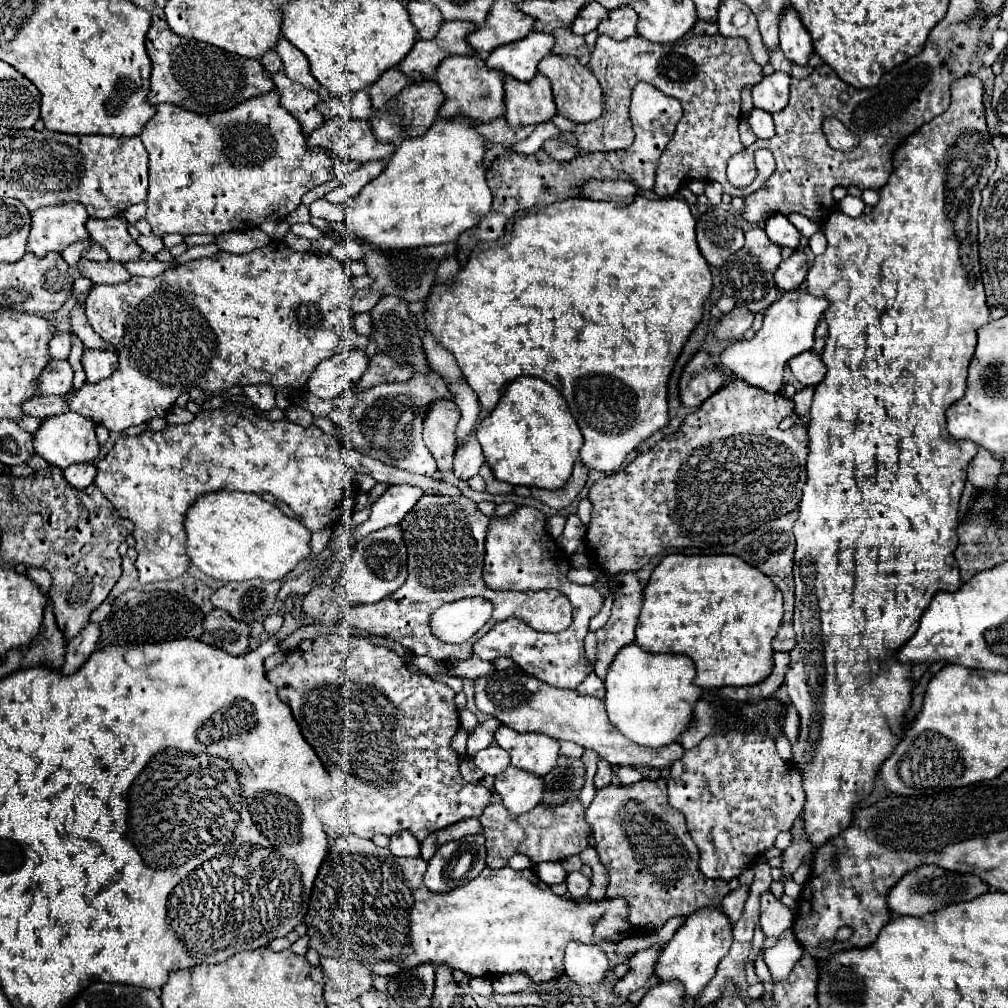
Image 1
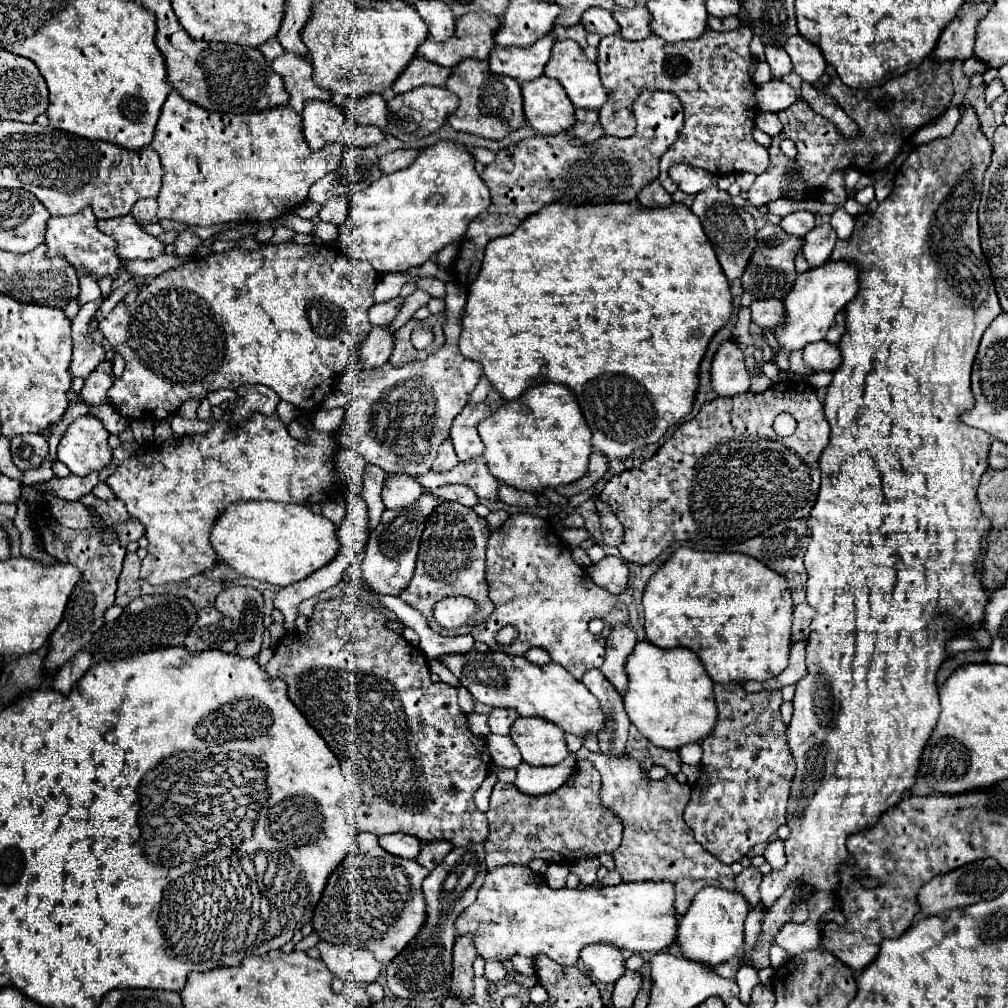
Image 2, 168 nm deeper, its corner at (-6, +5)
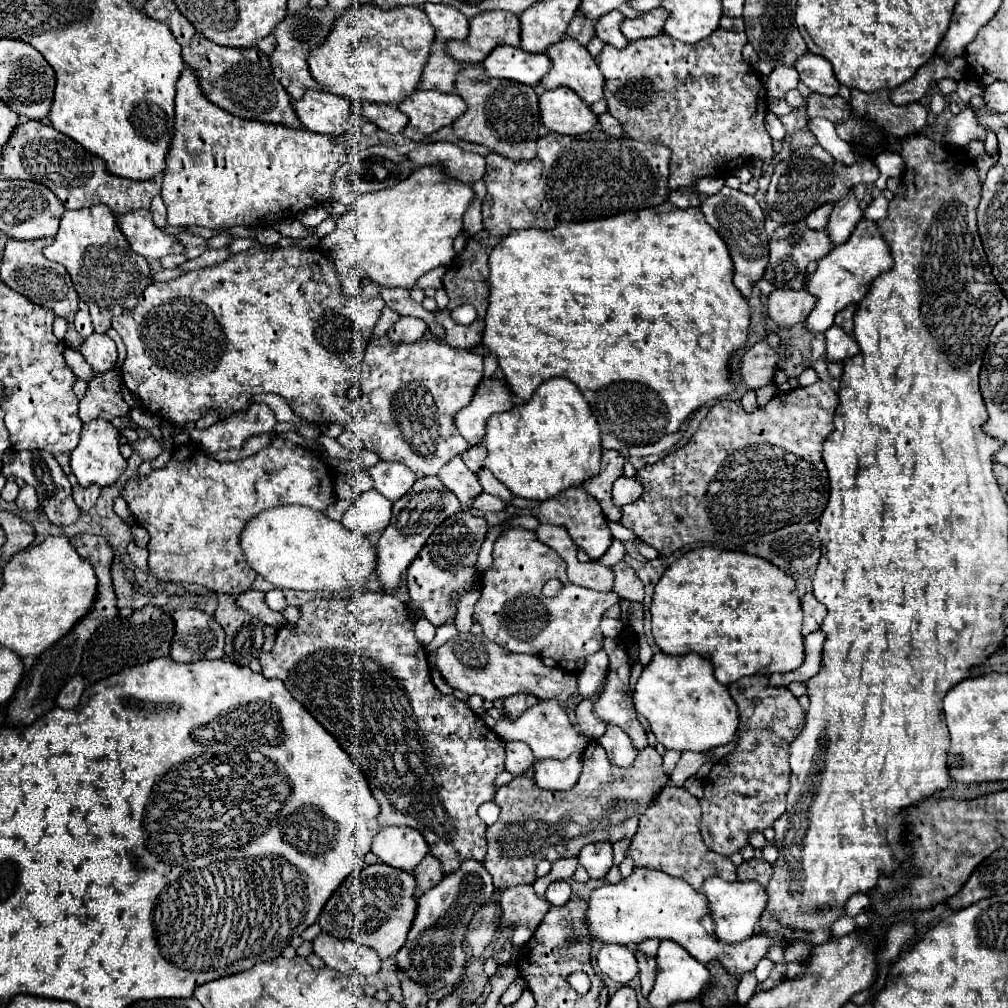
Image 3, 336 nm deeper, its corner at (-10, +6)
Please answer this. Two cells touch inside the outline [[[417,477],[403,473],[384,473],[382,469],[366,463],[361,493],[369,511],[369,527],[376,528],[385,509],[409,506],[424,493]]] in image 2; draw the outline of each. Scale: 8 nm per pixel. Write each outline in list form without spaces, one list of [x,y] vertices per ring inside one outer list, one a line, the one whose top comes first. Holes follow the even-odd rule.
[[[366,463],[363,474],[363,491],[361,493],[369,511],[369,527],[376,528],[380,522],[381,514],[384,513],[385,506],[381,499],[381,492],[387,473],[371,463]]]
[[[390,473],[385,476],[381,499],[385,509],[409,506],[424,493],[424,489],[415,476]]]

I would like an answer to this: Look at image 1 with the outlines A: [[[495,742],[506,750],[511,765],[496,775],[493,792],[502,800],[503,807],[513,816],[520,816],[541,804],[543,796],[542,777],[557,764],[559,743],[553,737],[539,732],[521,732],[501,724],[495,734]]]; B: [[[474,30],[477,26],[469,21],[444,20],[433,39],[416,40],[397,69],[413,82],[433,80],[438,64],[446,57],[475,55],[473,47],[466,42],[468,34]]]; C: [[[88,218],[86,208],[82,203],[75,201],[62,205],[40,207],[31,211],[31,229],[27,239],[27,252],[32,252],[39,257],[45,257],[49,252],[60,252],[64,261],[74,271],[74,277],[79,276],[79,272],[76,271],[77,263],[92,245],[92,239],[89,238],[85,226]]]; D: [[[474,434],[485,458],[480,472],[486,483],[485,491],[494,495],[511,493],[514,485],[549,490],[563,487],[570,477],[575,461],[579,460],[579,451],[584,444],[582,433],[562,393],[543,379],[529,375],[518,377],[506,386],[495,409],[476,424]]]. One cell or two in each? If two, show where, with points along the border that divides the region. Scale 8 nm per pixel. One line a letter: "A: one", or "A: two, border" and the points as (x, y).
A: two, border (511, 764), (526, 770), (541, 778)
B: one
C: two, border (88, 238), (75, 240), (60, 252)
D: two, border (485, 461), (497, 478), (508, 482), (512, 486)

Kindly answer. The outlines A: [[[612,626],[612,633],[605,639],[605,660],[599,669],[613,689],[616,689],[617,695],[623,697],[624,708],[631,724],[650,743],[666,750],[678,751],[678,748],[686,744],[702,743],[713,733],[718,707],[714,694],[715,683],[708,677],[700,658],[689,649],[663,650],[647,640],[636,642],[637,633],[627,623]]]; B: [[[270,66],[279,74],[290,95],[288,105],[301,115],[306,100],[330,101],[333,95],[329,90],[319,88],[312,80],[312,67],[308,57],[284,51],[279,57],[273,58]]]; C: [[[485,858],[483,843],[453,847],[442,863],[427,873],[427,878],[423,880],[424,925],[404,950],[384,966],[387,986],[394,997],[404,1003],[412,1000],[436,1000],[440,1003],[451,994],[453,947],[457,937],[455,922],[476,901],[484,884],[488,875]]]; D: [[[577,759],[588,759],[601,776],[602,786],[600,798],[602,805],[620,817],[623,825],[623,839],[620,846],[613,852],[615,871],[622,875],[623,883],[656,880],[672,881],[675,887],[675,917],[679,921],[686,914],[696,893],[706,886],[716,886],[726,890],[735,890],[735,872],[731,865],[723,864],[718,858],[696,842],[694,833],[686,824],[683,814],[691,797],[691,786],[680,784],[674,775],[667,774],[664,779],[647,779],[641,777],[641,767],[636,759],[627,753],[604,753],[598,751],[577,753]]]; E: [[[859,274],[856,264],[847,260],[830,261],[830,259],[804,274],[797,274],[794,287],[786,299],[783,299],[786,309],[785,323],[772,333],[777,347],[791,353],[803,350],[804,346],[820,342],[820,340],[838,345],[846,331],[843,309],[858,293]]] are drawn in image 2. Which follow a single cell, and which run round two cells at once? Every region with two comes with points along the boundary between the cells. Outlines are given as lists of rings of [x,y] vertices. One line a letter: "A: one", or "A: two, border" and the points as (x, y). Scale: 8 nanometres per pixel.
A: two, border (637, 642), (625, 661), (624, 670), (628, 683), (626, 693), (622, 696)
B: one
C: one
D: one
E: two, border (842, 311), (840, 310), (835, 314), (825, 333), (825, 339)

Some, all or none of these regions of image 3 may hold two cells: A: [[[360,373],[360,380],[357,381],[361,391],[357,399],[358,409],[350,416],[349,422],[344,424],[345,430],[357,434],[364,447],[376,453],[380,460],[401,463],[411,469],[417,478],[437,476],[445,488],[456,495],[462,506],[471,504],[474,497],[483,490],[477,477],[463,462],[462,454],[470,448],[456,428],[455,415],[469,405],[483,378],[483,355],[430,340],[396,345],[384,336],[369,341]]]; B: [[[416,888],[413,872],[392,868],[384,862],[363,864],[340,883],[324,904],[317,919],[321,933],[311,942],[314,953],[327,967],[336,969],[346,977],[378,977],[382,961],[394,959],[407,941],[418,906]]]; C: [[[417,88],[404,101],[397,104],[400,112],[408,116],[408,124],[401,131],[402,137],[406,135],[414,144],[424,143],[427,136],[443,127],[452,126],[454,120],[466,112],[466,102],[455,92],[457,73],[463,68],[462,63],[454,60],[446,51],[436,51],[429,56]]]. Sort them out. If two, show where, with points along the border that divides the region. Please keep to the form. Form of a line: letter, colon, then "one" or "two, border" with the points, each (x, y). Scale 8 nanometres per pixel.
A: two, border (461, 455), (456, 454), (448, 460), (438, 470), (437, 475)
B: two, border (321, 932), (360, 942), (370, 947), (382, 960)
C: two, border (417, 89), (436, 90), (454, 92)

